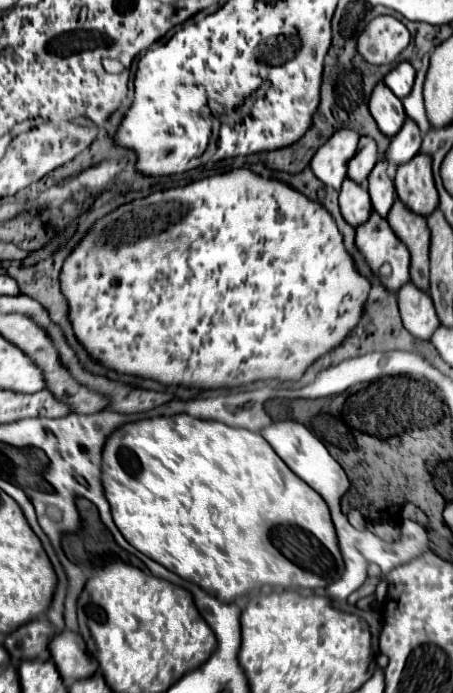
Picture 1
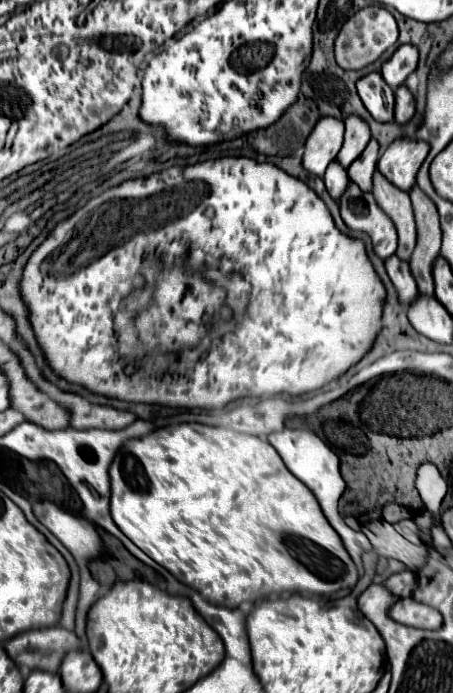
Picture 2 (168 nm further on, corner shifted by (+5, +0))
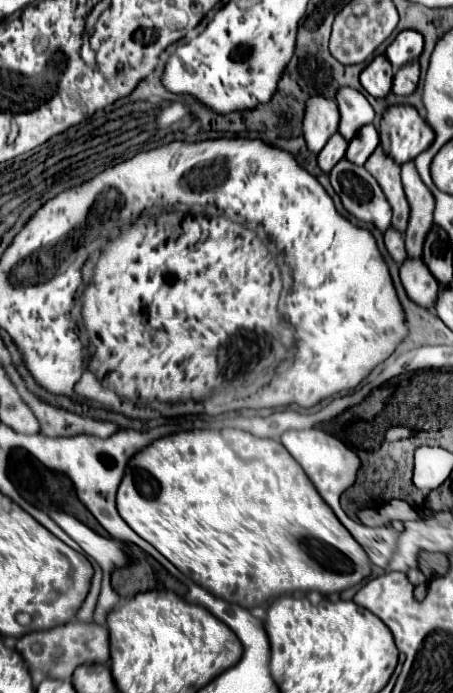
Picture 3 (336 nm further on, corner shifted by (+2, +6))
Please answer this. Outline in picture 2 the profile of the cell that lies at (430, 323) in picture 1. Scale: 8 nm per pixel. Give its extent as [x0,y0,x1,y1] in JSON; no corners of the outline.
[384,255,418,305]

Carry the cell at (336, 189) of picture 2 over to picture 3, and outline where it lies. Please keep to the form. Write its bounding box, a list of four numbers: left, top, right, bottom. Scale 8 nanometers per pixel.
[319,133,347,173]

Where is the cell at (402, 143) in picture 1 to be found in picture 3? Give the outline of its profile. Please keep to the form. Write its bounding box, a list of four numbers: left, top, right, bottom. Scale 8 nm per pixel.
[393,63,419,95]

